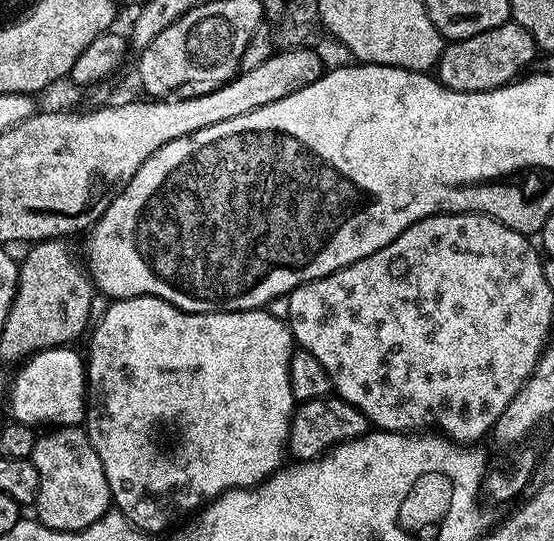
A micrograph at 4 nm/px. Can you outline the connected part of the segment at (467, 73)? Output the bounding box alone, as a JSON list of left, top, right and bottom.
[434,20,538,94]

